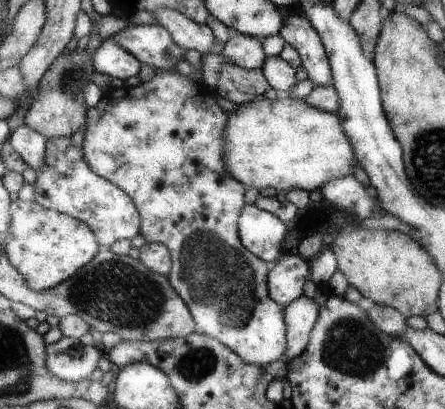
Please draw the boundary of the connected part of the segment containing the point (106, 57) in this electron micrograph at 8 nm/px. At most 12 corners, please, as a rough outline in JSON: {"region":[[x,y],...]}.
{"region":[[114,39],[103,40],[92,64],[126,81],[142,63]]}

